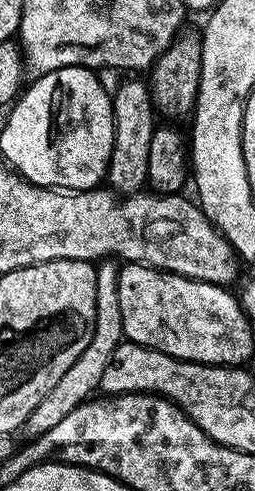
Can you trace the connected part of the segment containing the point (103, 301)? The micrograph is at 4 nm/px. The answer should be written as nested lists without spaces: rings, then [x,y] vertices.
[[[103,261],[95,269],[95,320],[93,321],[93,337],[89,337],[89,345],[85,345],[85,353],[69,365],[69,370],[45,393],[41,405],[29,413],[27,422],[23,424],[22,434],[34,437],[41,433],[49,433],[53,425],[58,425],[68,413],[73,413],[77,405],[86,403],[100,390],[99,382],[105,377],[105,369],[109,369],[109,361],[113,361],[113,353],[125,342],[121,325],[121,297],[117,293],[120,264],[115,261]]]

